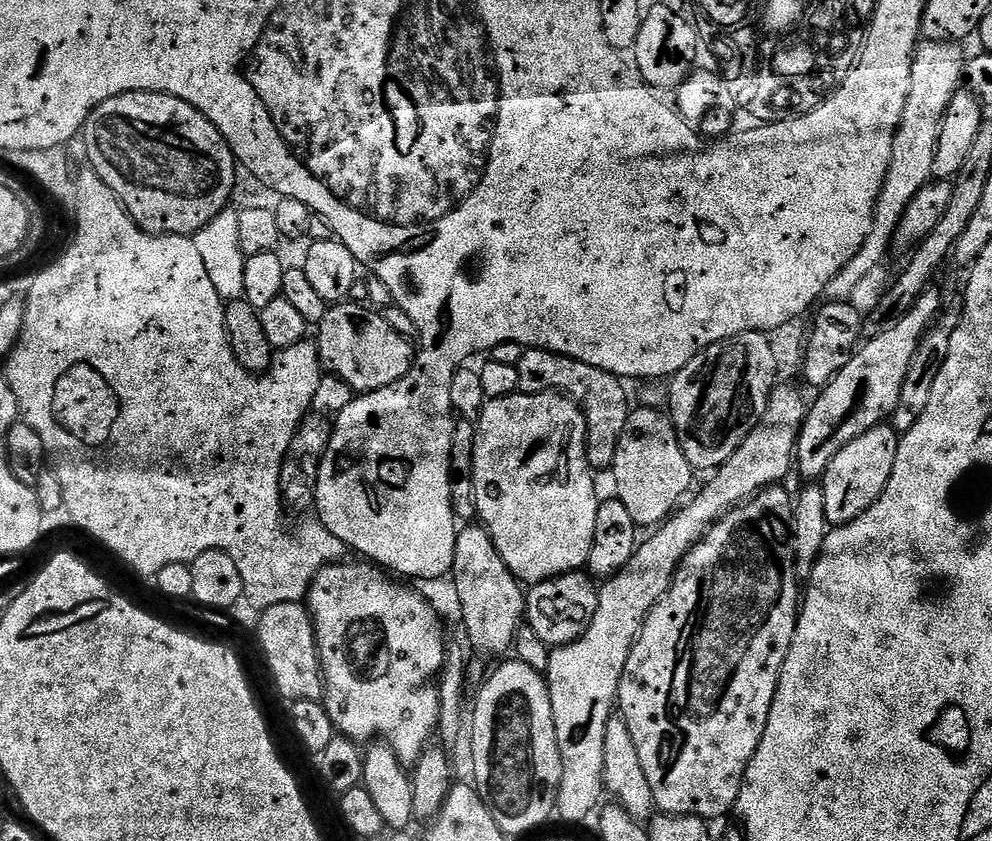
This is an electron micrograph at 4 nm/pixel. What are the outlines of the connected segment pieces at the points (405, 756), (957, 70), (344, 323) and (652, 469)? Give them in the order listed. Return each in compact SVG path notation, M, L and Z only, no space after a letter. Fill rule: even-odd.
M341 562L338 564L327 564L323 570L320 571L312 580L312 585L308 588L308 595L306 597L306 607L309 614L312 616L312 625L316 631L316 645L320 651L320 668L324 672L324 682L325 690L322 697L322 703L326 711L330 714L332 719L332 724L336 727L337 733L341 736L348 736L351 740L357 742L376 742L383 741L383 743L390 745L393 750L396 752L396 757L402 761L405 766L415 766L418 762L418 758L424 753L425 748L429 747L430 741L428 740L437 735L437 724L439 722L439 682L440 682L440 672L443 670L444 659L446 653L446 641L444 642L444 628L440 625L440 620L436 617L436 612L434 609L428 605L428 600L420 592L415 592L412 588L407 588L407 583L401 582L399 579L393 578L387 571L381 570L379 567L373 566L368 562L360 562L362 564L348 564L349 562Z
M921 39L912 55L912 73L910 74L910 94L906 98L906 110L902 110L902 122L894 138L894 150L890 154L890 166L886 170L884 185L880 198L876 201L876 215L872 218L872 232L866 238L862 250L834 274L826 296L829 301L843 300L848 302L854 286L866 274L885 263L884 255L893 245L896 227L906 212L906 206L933 179L934 150L938 146L938 134L942 126L942 118L946 114L946 106L954 94L961 91L964 80L966 55L959 43L950 40Z
M360 302L331 305L318 325L314 343L325 373L337 376L353 393L377 392L402 378L412 369L414 344L380 316L379 311Z
M636 407L629 411L626 418L626 430L622 430L622 438L618 438L618 454L614 454L610 475L612 475L613 482L616 483L615 499L620 500L622 506L626 506L630 518L634 518L634 522L641 529L655 529L672 515L677 505L689 495L688 487L692 484L694 470L690 462L686 462L686 454L682 454L676 427L672 425L672 417L668 415L667 411L660 409L659 412L656 408Z

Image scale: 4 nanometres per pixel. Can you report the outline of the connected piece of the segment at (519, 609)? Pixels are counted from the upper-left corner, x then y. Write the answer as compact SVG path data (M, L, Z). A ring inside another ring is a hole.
M464 526L457 531L450 580L456 583L456 592L460 595L460 616L469 642L481 652L477 652L481 657L503 657L503 652L515 645L516 632L525 619L526 592L498 554L488 529L470 527L474 526Z

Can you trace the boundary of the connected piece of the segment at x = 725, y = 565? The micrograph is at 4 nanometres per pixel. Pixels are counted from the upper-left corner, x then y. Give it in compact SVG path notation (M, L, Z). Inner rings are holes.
M773 486L765 488L763 492L757 492L751 500L744 501L716 521L709 528L708 533L684 556L684 561L680 563L680 569L676 571L667 594L650 610L630 650L630 658L626 658L626 670L622 670L620 679L618 712L623 716L630 734L634 737L638 759L642 761L642 770L646 773L650 790L654 794L654 805L661 813L669 816L701 816L703 820L715 822L719 816L724 816L727 812L729 815L736 807L746 766L750 758L754 758L754 750L758 750L758 742L762 742L762 734L766 734L770 706L778 690L778 678L782 674L786 654L790 654L790 642L794 642L796 618L802 603L802 584L796 575L792 541L793 503L793 497L791 495L788 497L784 486Z

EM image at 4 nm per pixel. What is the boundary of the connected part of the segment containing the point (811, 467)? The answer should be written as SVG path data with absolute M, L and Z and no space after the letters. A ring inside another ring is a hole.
M935 290L922 293L901 320L882 334L865 339L839 374L825 388L819 389L817 396L820 397L813 404L811 401L807 409L794 453L795 471L800 471L805 481L819 481L834 454L838 454L846 442L854 442L854 438L891 417L898 406L898 394L902 394L902 382L906 382L906 370L910 370L914 350L918 350L918 342L922 342L941 311L940 296Z

